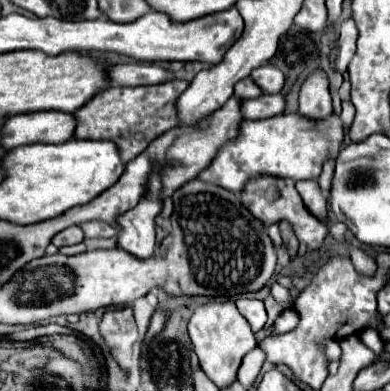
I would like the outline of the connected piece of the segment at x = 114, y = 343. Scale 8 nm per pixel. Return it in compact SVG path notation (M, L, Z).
M124 306L106 310L100 322L100 334L104 336L118 364L130 372L134 366L134 348L138 344L138 330L132 308Z

